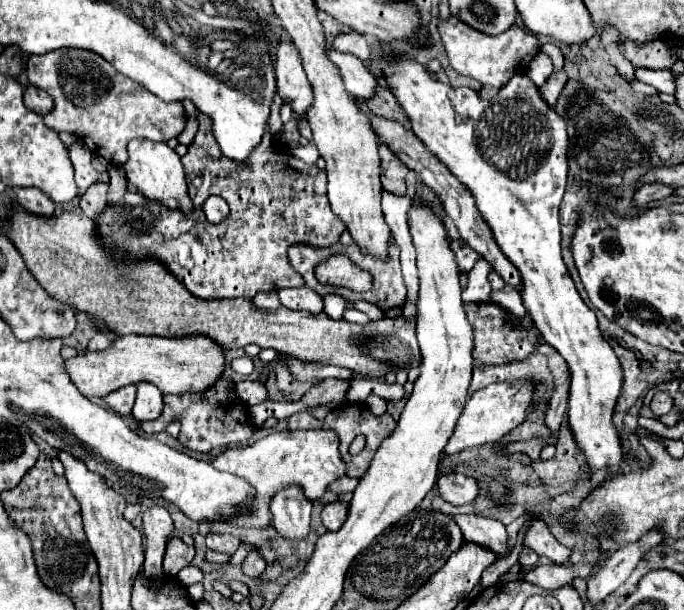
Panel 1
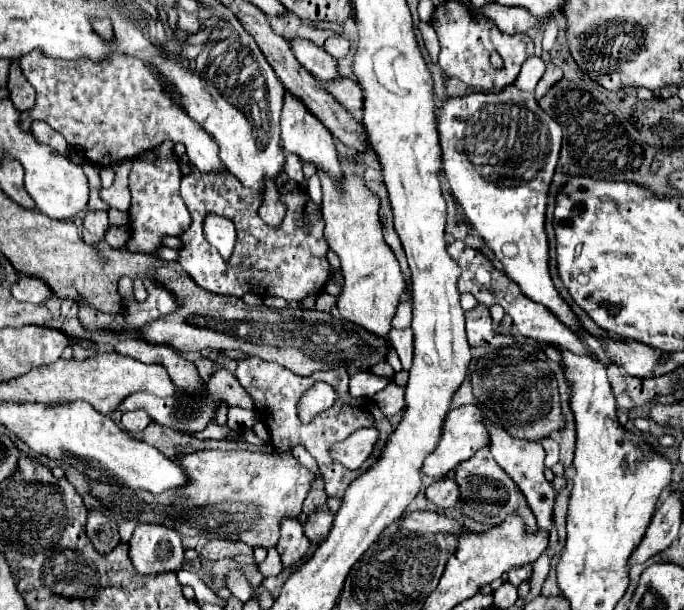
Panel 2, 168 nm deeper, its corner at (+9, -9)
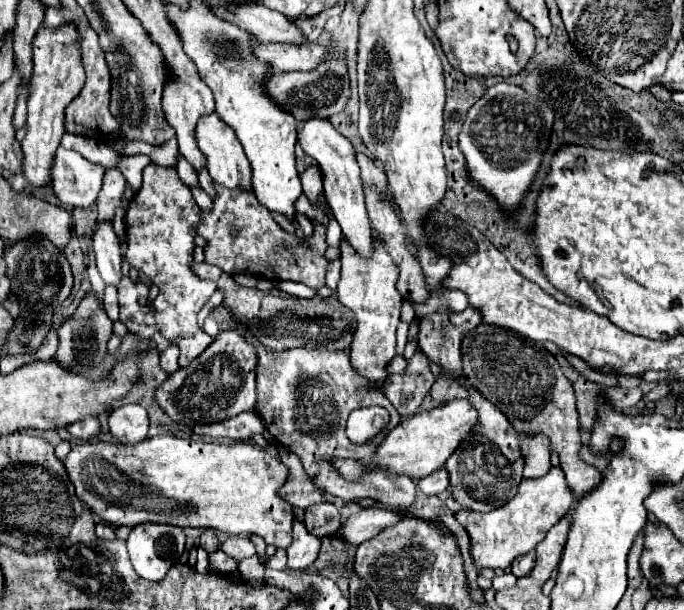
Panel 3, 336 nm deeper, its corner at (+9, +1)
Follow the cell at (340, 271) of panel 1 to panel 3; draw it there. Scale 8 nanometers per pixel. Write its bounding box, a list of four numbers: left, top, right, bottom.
[198,186,328,290]

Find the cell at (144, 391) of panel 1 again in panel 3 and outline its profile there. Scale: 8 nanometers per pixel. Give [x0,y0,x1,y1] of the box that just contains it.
[108,404,148,444]

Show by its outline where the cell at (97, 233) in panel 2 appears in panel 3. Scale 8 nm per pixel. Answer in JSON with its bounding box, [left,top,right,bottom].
[92,222,122,286]

